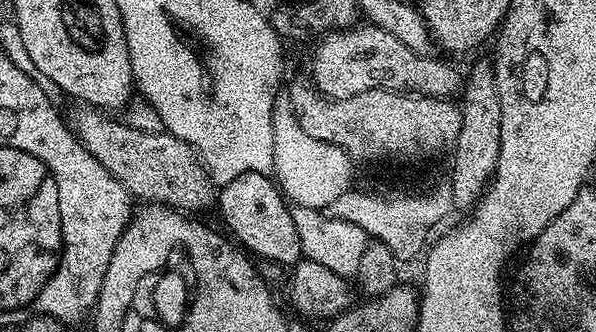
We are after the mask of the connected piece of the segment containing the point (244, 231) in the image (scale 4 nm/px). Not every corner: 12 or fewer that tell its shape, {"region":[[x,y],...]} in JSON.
{"region":[[269,175],[219,187],[223,229],[249,255],[301,261],[289,203]]}

